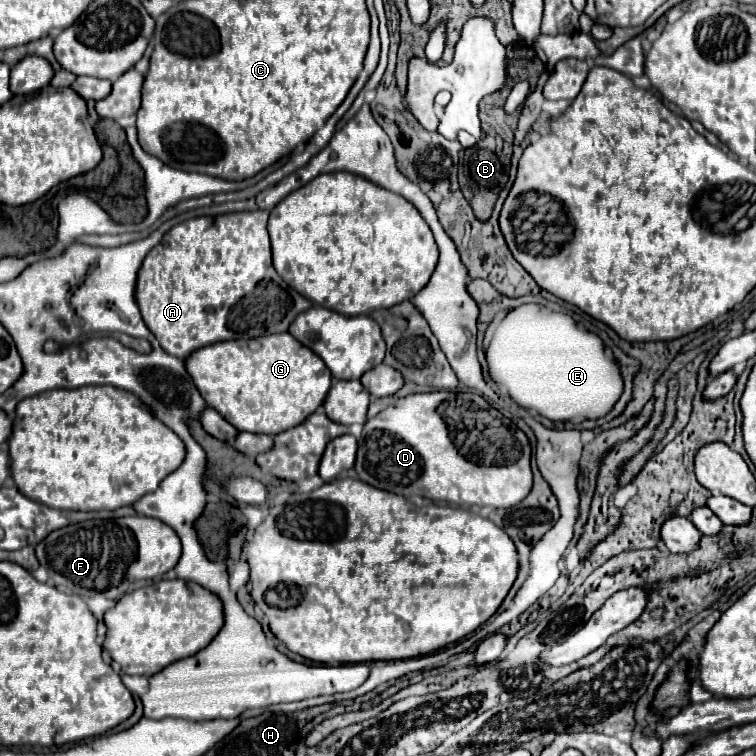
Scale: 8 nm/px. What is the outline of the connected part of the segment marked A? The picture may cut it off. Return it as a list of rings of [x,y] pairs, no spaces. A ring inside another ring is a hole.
[[[234,212],[234,214],[220,214],[220,216],[200,216],[200,218],[190,218],[190,220],[184,220],[176,226],[172,226],[164,238],[160,240],[160,244],[156,244],[148,256],[144,258],[140,270],[138,270],[138,280],[136,280],[136,290],[134,290],[134,298],[136,298],[136,304],[142,312],[142,318],[146,322],[146,326],[154,332],[154,336],[158,338],[160,346],[184,360],[188,354],[192,354],[194,350],[202,348],[202,346],[208,346],[208,344],[216,344],[216,342],[222,342],[222,340],[238,340],[238,338],[244,338],[244,340],[250,340],[250,338],[258,338],[258,336],[268,336],[268,334],[278,334],[278,332],[286,332],[288,326],[292,324],[292,320],[308,310],[312,306],[312,302],[304,296],[300,296],[298,292],[294,292],[274,270],[272,266],[272,256],[270,256],[270,238],[268,238],[268,230],[266,230],[266,222],[268,222],[268,212]],[[206,308],[214,308],[214,314],[206,314]]]

